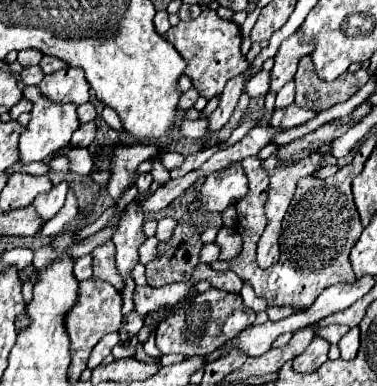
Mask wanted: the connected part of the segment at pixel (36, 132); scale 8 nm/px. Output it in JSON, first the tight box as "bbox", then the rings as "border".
{"bbox":[20,87,80,163],"border":[[[24,87],[24,97],[28,97],[34,103],[34,109],[32,109],[32,121],[20,135],[20,153],[22,153],[20,163],[32,163],[42,161],[50,153],[60,151],[64,145],[68,145],[72,133],[80,127],[80,121],[76,115],[76,105],[52,103],[50,99],[44,99],[36,87]]]}

